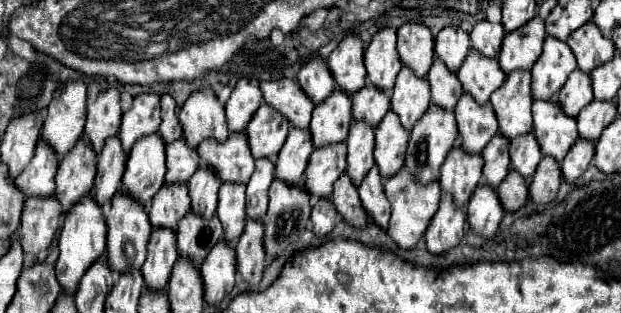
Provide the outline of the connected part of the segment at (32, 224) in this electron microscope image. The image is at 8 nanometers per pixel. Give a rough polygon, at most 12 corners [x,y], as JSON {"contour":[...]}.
{"contour":[[56,196],[26,200],[20,222],[24,254],[48,250],[60,218]]}

